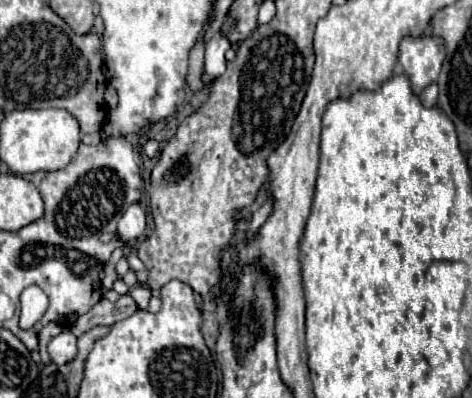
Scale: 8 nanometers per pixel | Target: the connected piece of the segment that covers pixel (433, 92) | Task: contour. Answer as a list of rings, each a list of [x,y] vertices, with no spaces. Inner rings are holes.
[[[437,84],[429,85],[420,95],[422,104],[425,107],[432,107],[436,104],[438,98],[439,88]]]

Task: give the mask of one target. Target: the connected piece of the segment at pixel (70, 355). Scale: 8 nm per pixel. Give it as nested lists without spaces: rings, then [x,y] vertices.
[[[62,331],[48,343],[50,361],[56,365],[64,365],[72,361],[76,353],[78,353],[78,347],[76,347],[76,337],[72,335],[72,331]]]

